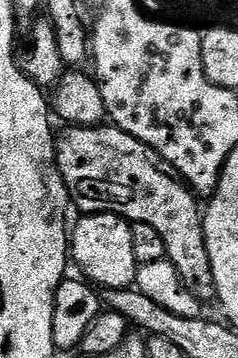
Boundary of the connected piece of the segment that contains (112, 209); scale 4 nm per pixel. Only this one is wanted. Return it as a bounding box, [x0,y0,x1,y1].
[56,124,215,304]

